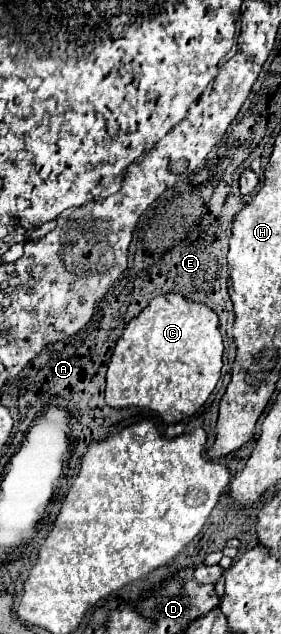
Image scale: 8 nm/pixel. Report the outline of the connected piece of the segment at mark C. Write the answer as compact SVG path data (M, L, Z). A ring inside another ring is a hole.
M181 294L157 296L125 326L123 334L117 338L115 350L107 364L105 400L111 408L147 408L157 412L165 424L179 422L201 408L213 392L221 374L221 356L223 340L219 334L217 314L203 314L201 302L187 300Z

